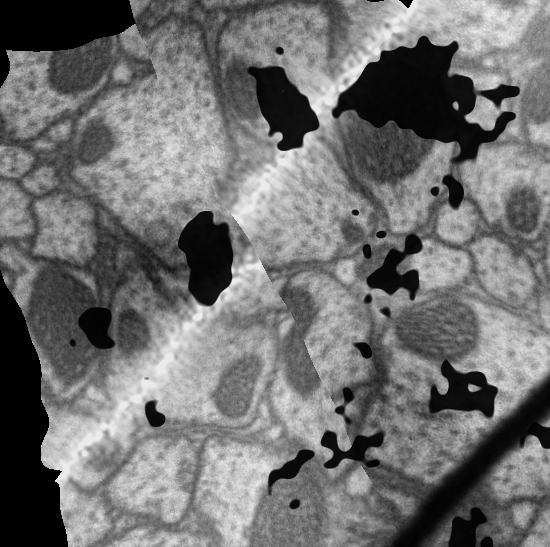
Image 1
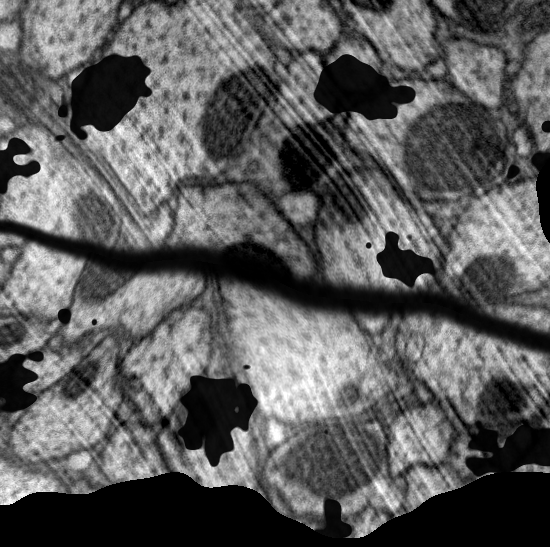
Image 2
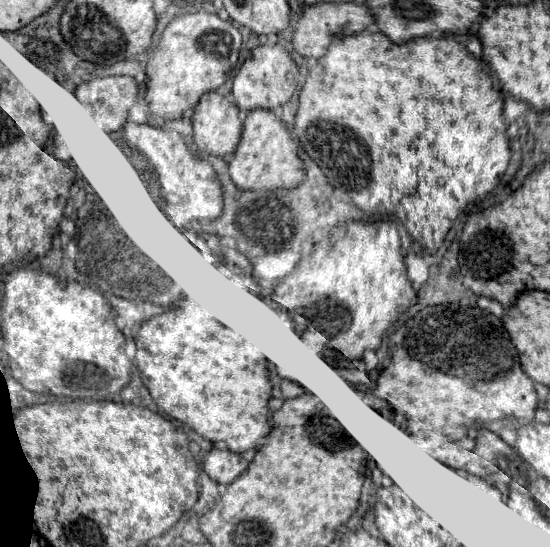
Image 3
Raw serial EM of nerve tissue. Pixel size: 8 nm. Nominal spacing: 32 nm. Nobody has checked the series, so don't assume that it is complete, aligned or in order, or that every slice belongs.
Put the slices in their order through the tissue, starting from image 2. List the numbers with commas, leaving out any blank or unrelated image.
2, 1, 3

